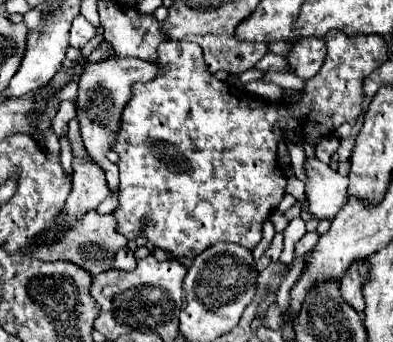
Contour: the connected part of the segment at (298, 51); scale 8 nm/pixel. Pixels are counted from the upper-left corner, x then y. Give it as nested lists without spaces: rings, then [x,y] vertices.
[[[300,39],[296,45],[292,45],[290,55],[286,59],[298,77],[310,79],[320,71],[326,59],[324,39]]]

